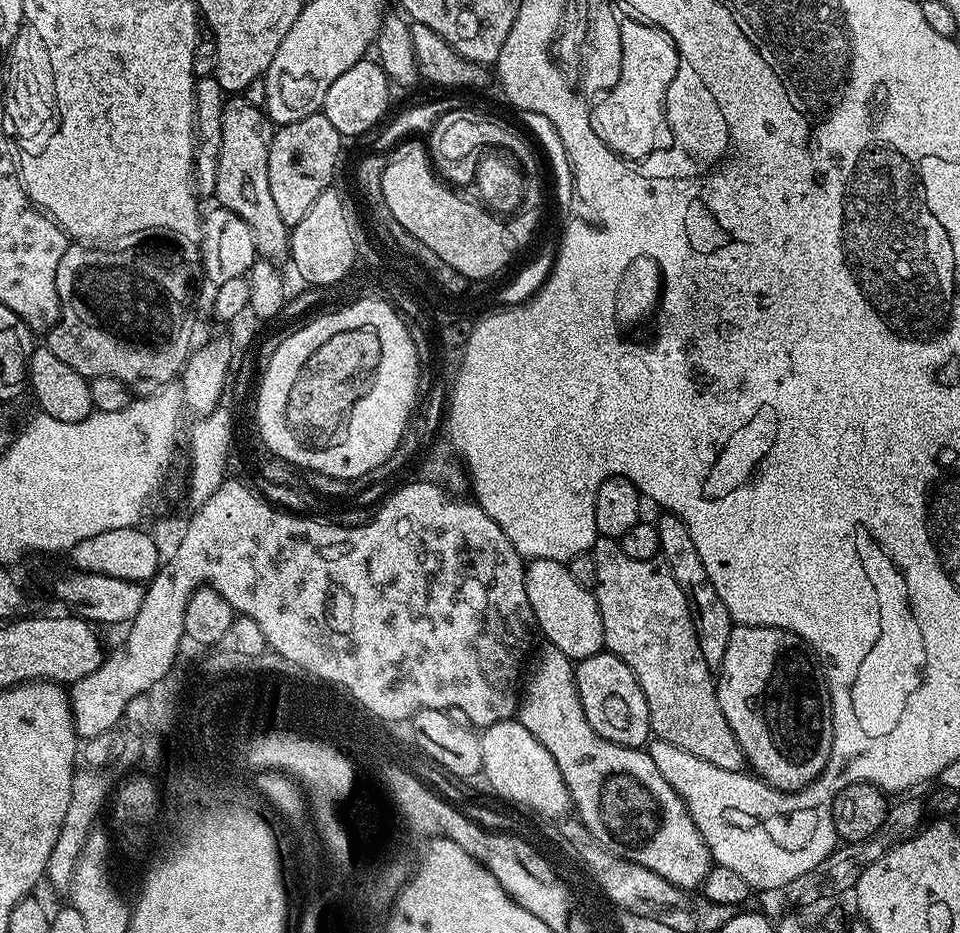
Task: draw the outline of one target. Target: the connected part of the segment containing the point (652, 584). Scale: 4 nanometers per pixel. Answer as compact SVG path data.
M600 536L592 545L591 553L594 566L598 566L598 582L594 591L598 610L602 614L604 646L622 662L626 662L626 666L630 666L646 698L651 735L686 750L686 754L694 754L694 758L702 758L702 762L722 766L722 770L741 771L746 764L744 751L742 746L738 746L738 738L734 738L734 730L730 730L730 722L726 722L726 714L722 714L722 706L718 706L713 669L708 668L706 658L702 658L686 594L682 594L682 586L674 582L670 566L666 566L663 558L626 558L620 548L620 541L611 540L609 536Z

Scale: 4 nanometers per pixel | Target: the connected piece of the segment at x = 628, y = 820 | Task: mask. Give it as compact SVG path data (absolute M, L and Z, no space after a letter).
M545 643L543 647L527 665L522 691L518 696L518 719L526 730L530 730L530 734L534 734L534 738L538 738L538 742L542 742L542 746L546 746L546 750L550 750L572 799L575 819L584 824L596 841L614 855L638 866L646 866L646 870L654 870L654 874L662 874L662 878L674 886L685 890L699 889L714 867L714 861L694 818L688 813L688 807L672 789L670 782L662 778L662 770L654 766L647 751L626 748L596 733L582 710L574 661L553 644Z

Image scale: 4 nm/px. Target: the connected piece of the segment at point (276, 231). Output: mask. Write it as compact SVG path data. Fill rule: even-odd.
M242 94L231 95L224 103L222 142L220 143L218 179L215 182L215 201L219 207L226 208L238 214L254 234L257 253L263 259L279 260L287 255L290 248L289 225L279 217L274 198L270 193L269 180L269 148L275 136L275 125L267 116L267 113L250 102Z

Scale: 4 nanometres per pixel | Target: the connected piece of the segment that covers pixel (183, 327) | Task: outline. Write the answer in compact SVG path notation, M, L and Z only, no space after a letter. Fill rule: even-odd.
M80 242L69 243L66 254L62 254L62 262L58 262L58 274L56 275L56 289L60 299L60 320L53 326L51 332L46 336L46 347L49 348L66 366L78 370L78 374L89 378L94 376L105 376L106 378L118 378L128 387L129 392L137 397L148 396L157 392L159 388L165 388L167 384L173 383L181 375L184 363L188 361L193 351L192 344L192 272L180 260L167 260L164 256L143 256L136 252L133 256L124 256L119 260L108 250L92 250L88 256L88 264L84 264L85 245Z

